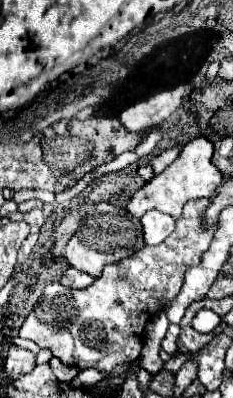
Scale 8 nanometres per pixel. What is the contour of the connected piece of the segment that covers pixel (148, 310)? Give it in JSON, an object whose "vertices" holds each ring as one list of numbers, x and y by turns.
{"vertices":[[209,199,187,201,175,231,161,245,143,247,119,263,105,265,103,275,91,287,69,289,59,281,49,283,23,321,19,335,33,339,39,347,47,347,63,365,77,367,79,371,93,367,107,373,119,365,133,363,143,349,147,321,165,307,163,297,177,297,187,267,199,263,201,255,209,249,217,225,211,231,201,227,201,211,207,205]]}

